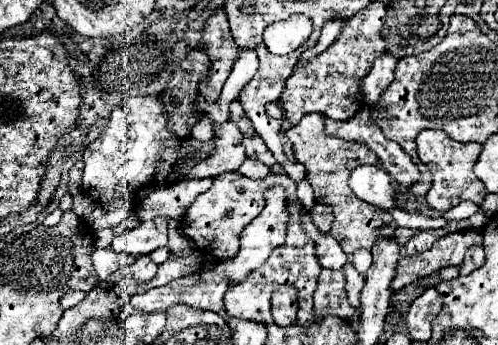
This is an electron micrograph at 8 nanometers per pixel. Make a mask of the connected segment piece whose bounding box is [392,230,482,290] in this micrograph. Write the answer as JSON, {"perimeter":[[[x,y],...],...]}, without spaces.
{"perimeter":[[[458,230],[446,234],[434,242],[434,246],[416,256],[404,256],[398,260],[396,276],[392,280],[392,288],[400,290],[402,286],[424,278],[432,272],[438,272],[446,266],[458,266],[464,258],[464,252],[472,244],[482,244],[480,230]]]}

